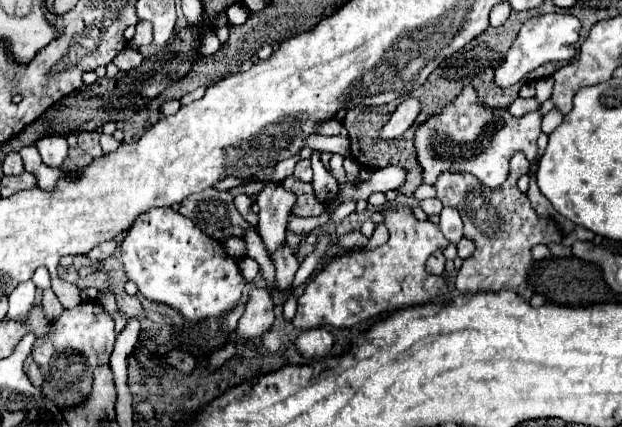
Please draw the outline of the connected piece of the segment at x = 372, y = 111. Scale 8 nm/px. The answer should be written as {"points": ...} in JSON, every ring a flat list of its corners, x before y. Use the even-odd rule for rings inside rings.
{"points":[[394,100,392,104,374,106,374,108,372,106,356,106,356,108,350,108,346,112,346,118,344,118,344,128,350,134,352,156,358,160,358,164,362,164,364,168,384,168,384,166,390,166,390,164,400,164,402,168,408,170,408,176,406,176,406,184,398,192,402,192,406,196,412,196,414,190,422,184,422,166,418,164,416,146,414,146,416,126,412,126,408,130,408,134,400,136,400,140,384,140,384,138,380,138,380,130,388,122,390,112,398,106,398,102,400,100]]}

